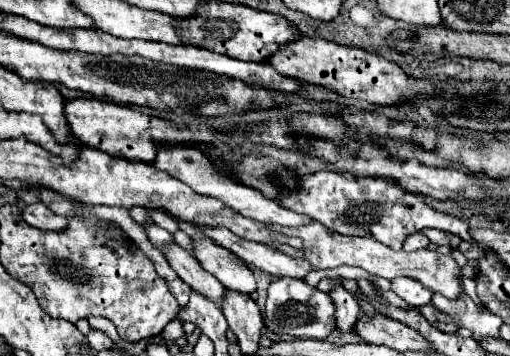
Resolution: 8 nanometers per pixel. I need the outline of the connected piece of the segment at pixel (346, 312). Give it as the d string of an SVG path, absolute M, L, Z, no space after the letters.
M335 288L333 292L329 292L329 296L333 298L337 308L337 330L341 334L355 332L355 324L359 316L359 302L355 300L355 296L349 294L345 288Z

